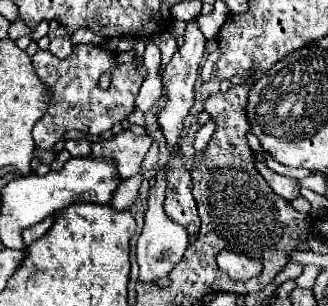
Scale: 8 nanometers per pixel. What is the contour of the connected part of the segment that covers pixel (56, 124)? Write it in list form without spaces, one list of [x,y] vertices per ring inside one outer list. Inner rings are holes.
[[[75,44],[67,58],[57,58],[49,50],[37,50],[33,56],[33,68],[39,78],[53,88],[53,100],[47,114],[33,128],[35,144],[43,150],[51,150],[67,130],[83,130],[99,136],[113,124],[127,120],[135,110],[135,96],[145,80],[139,74],[139,66],[143,66],[143,60],[137,58],[127,64],[117,64],[117,54],[95,44]],[[105,72],[111,74],[111,84],[107,90],[101,90],[99,78]]]

